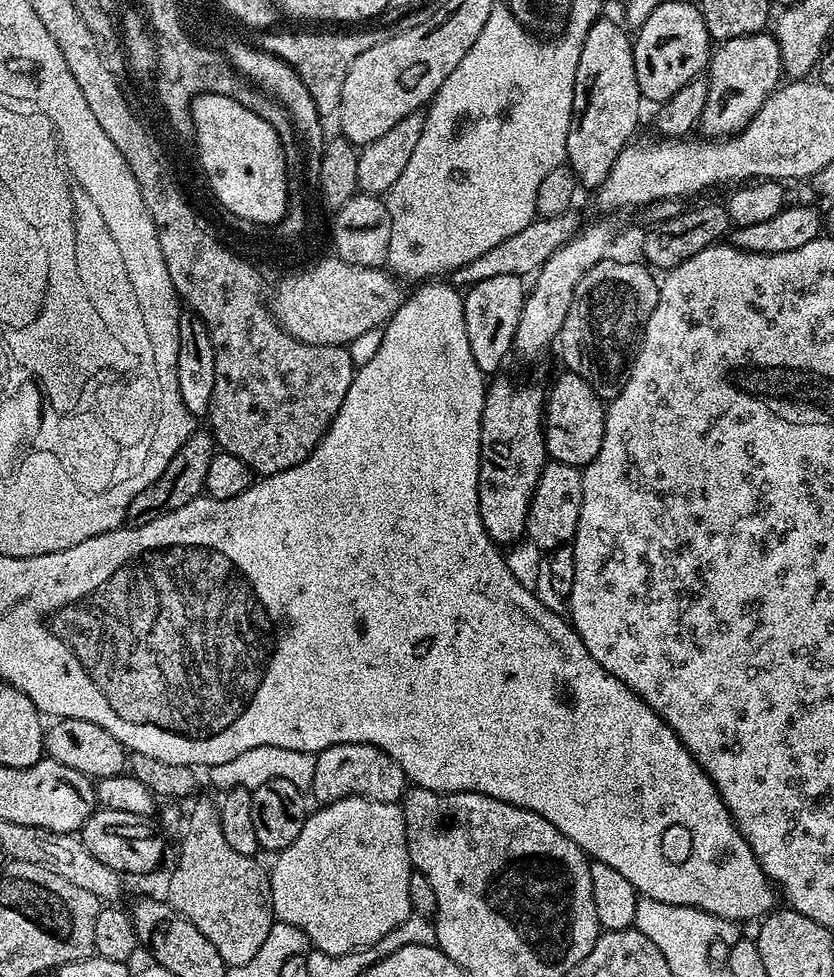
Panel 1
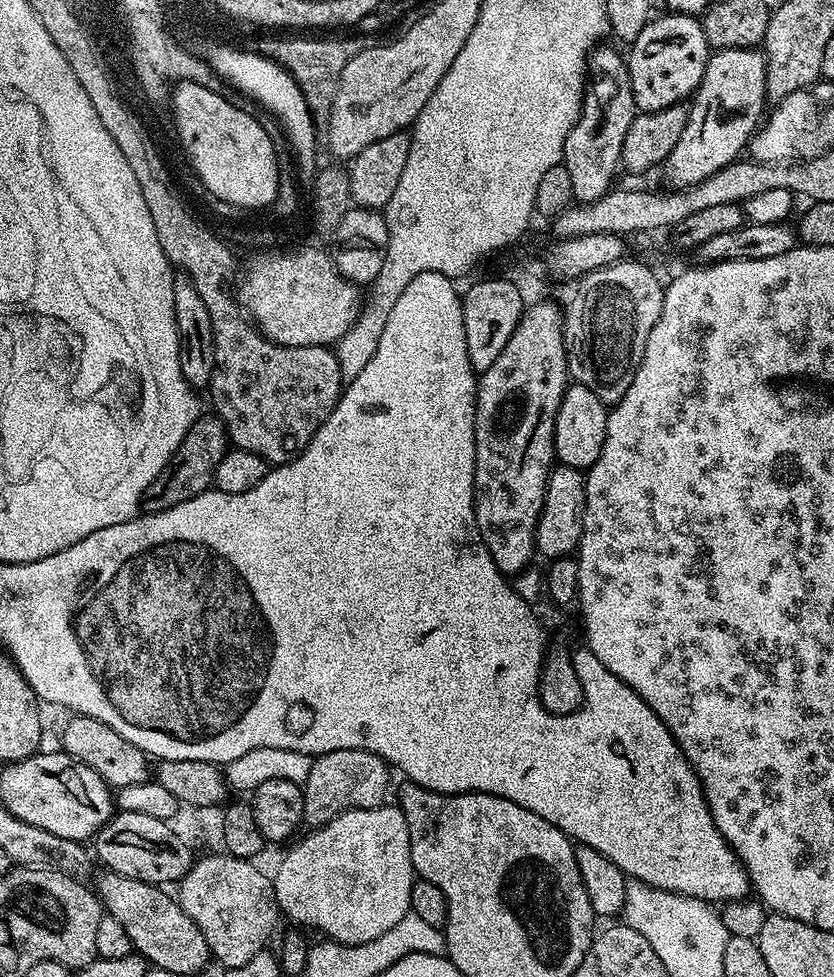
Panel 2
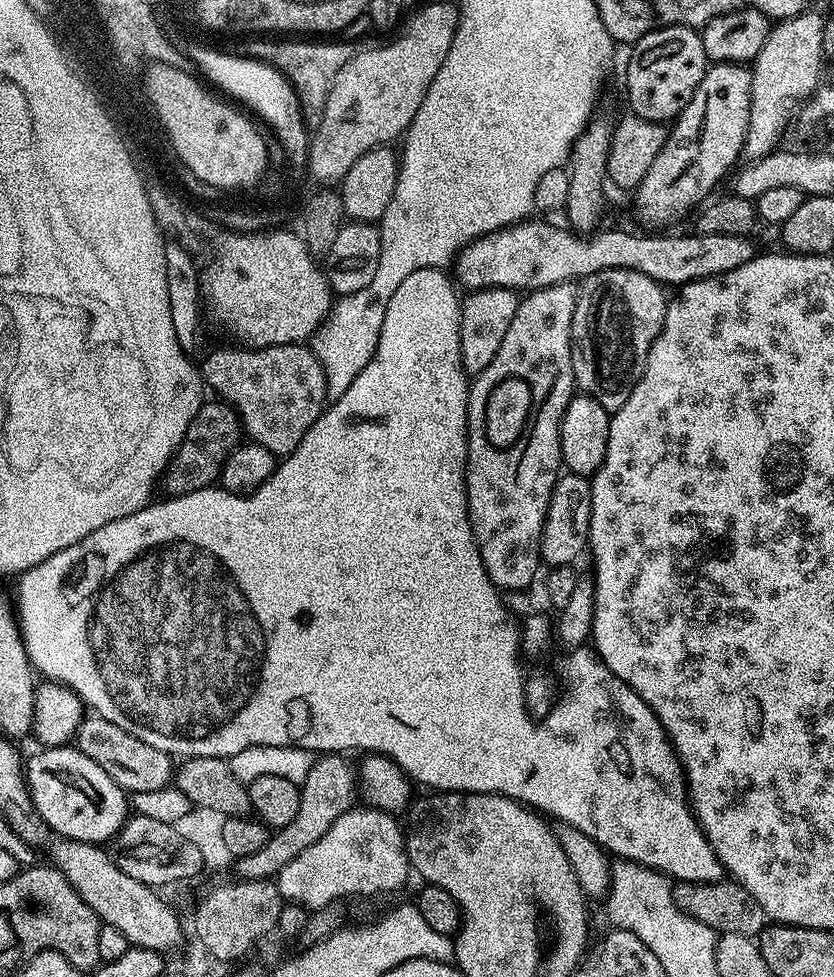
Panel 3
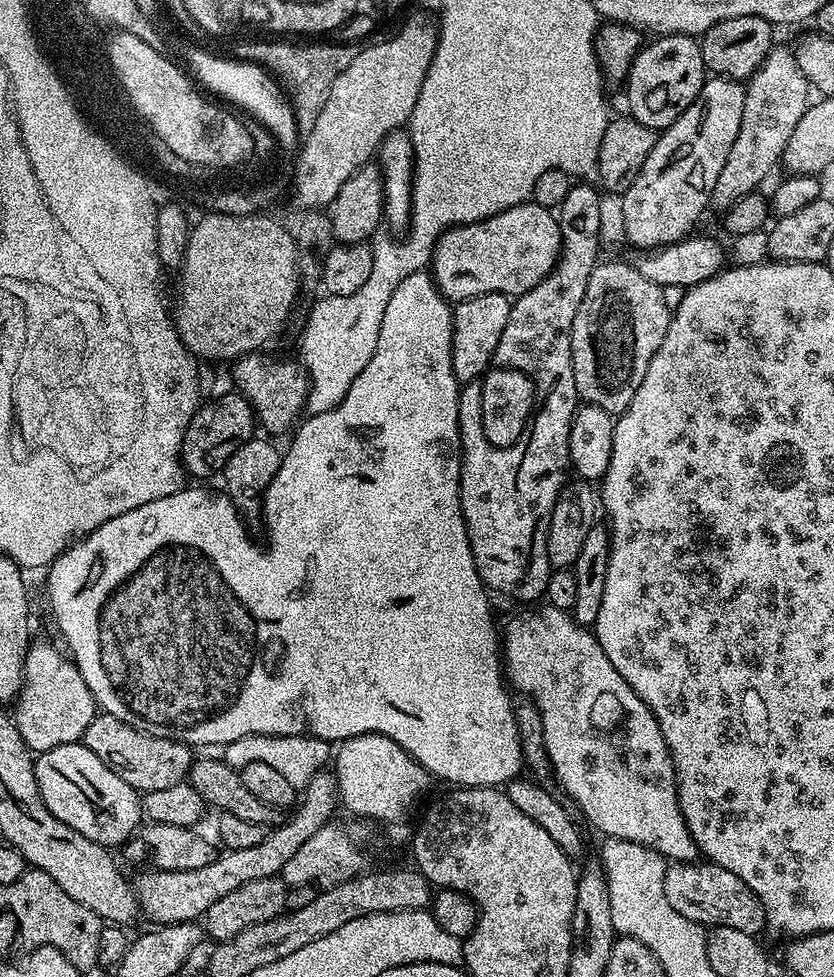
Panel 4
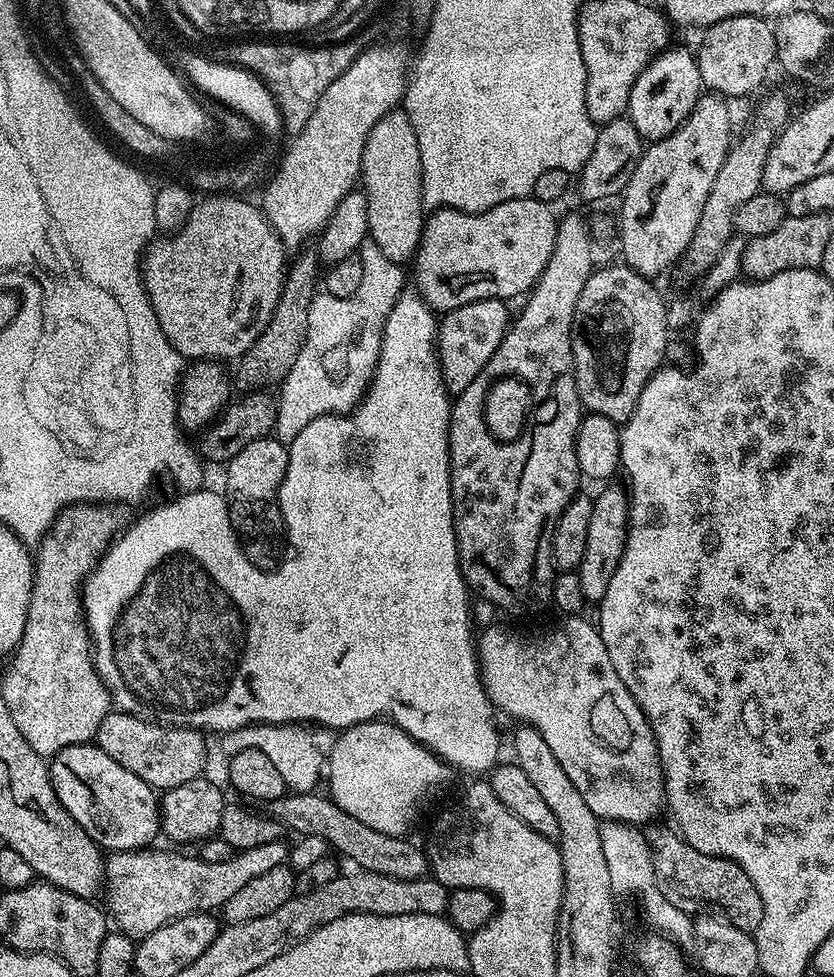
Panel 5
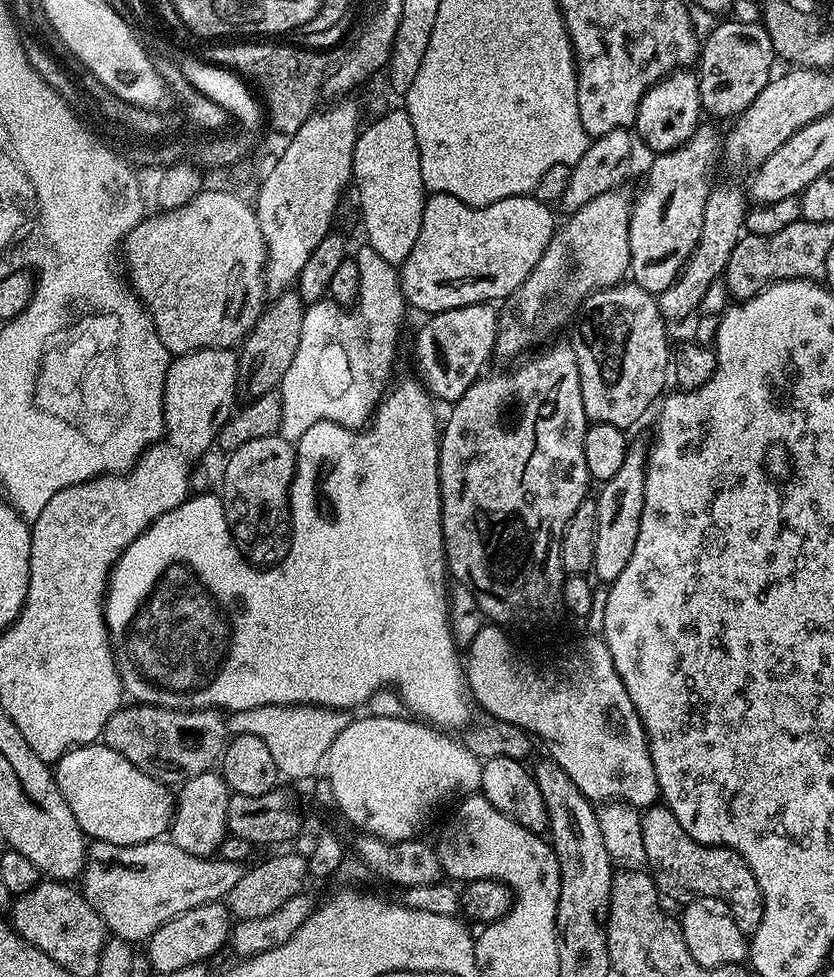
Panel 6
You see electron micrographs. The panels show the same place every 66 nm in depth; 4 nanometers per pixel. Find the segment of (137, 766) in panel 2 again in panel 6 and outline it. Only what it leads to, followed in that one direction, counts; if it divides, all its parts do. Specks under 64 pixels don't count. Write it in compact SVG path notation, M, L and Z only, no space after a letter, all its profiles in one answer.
M132 702L121 706L106 722L102 743L118 750L134 766L148 770L153 767L152 760L161 760L187 778L209 771L219 761L229 736L225 717L217 709L155 708Z

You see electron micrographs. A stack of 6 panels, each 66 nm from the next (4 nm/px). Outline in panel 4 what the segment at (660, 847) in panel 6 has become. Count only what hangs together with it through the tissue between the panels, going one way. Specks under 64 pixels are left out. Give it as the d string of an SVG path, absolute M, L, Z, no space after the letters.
M676 862L665 871L664 889L666 898L670 898L670 906L678 910L686 918L690 918L701 926L719 926L742 930L742 934L756 936L765 931L764 907L762 902L738 878L738 874L730 874L722 866L711 862Z

